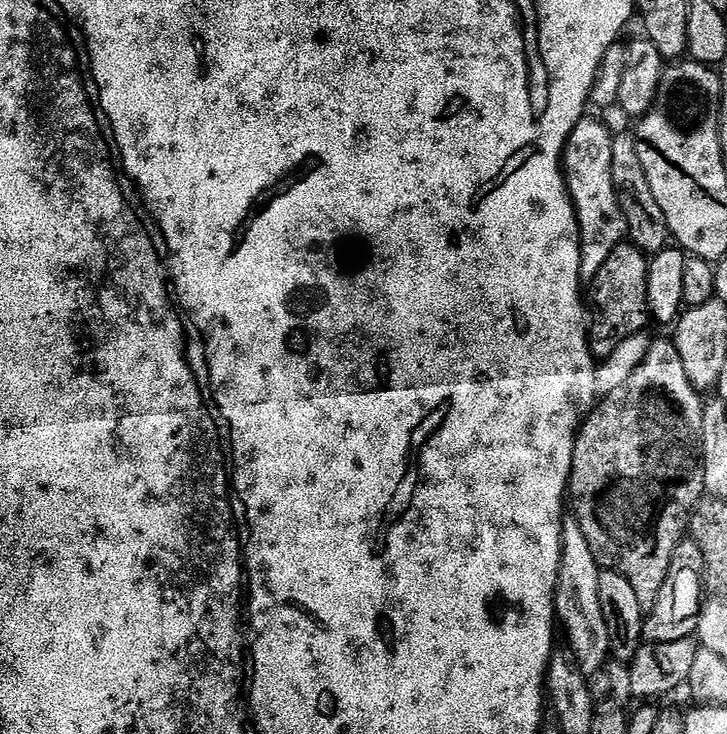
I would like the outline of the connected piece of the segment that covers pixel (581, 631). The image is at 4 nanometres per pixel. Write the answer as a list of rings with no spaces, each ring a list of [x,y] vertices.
[[[574,518],[565,519],[562,534],[562,562],[556,587],[556,615],[562,636],[568,639],[567,651],[581,672],[593,674],[601,671],[610,659],[610,630],[606,630],[606,614],[602,614],[602,602],[598,598],[598,578],[602,569],[590,550],[590,542],[586,542],[586,534],[582,534],[580,523]]]

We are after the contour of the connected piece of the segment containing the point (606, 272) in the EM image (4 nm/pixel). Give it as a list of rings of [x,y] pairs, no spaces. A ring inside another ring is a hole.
[[[621,242],[590,281],[593,308],[591,304],[588,348],[595,359],[608,357],[620,341],[641,333],[645,329],[644,323],[649,322],[646,292],[648,263],[649,257],[635,244]]]

